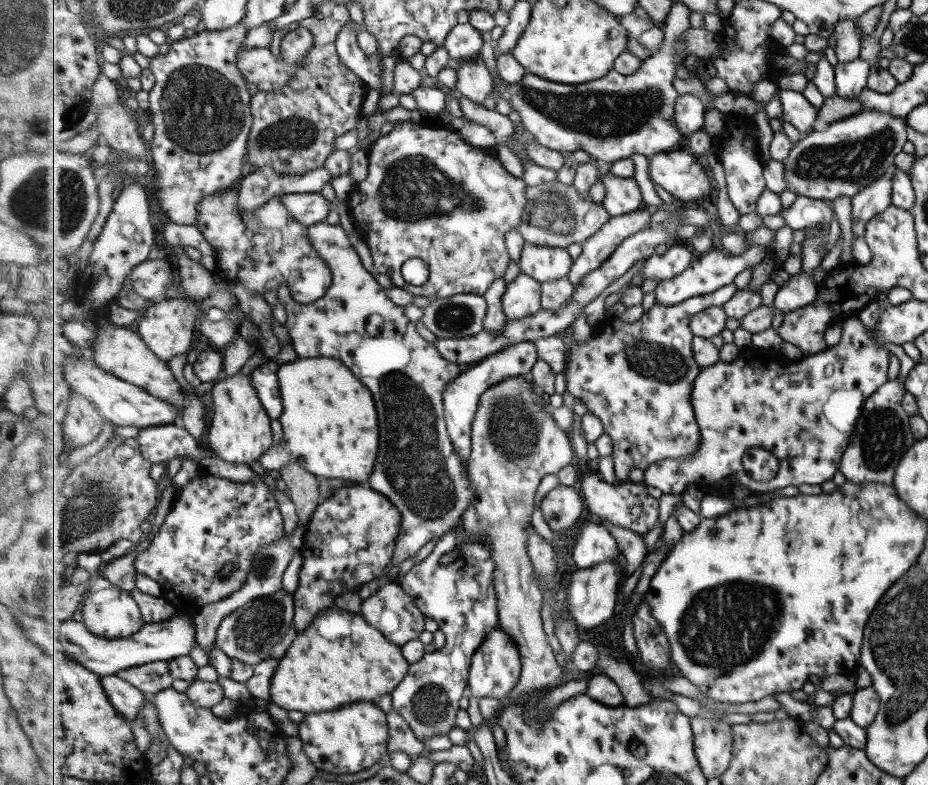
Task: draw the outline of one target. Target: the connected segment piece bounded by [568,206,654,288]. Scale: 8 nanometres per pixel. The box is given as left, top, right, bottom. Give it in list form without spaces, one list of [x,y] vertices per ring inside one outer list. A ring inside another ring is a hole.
[[[643,206],[634,213],[611,217],[610,222],[607,222],[597,235],[582,243],[582,253],[574,260],[571,272],[568,274],[572,284],[577,288],[591,271],[596,271],[609,260],[626,238],[637,232],[647,231],[653,226],[651,225],[653,210],[652,207]]]

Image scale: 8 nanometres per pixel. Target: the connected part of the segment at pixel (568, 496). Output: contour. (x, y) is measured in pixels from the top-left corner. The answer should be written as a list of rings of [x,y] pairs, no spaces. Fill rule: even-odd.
[[[559,485],[542,499],[540,510],[546,524],[555,532],[571,528],[583,516],[585,504],[581,490]]]

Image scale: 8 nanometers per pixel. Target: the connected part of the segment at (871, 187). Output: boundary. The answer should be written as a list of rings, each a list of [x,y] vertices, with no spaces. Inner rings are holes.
[[[894,169],[885,171],[885,174],[864,186],[850,198],[850,224],[856,222],[853,221],[854,218],[867,224],[873,215],[883,212],[890,205]]]

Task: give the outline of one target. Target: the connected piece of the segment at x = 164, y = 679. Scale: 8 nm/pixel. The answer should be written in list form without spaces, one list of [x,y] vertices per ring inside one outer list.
[[[155,661],[126,668],[116,672],[116,675],[127,679],[134,687],[139,687],[139,690],[153,696],[162,690],[171,688],[174,679],[168,661]]]

